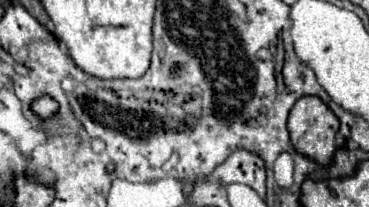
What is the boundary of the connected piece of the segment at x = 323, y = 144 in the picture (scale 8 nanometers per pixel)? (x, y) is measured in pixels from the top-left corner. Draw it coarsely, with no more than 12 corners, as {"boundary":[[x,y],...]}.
{"boundary":[[318,96],[290,110],[292,146],[320,164],[332,158],[336,114]]}

